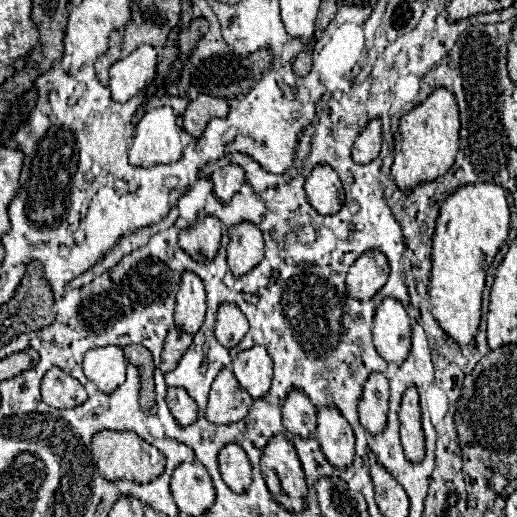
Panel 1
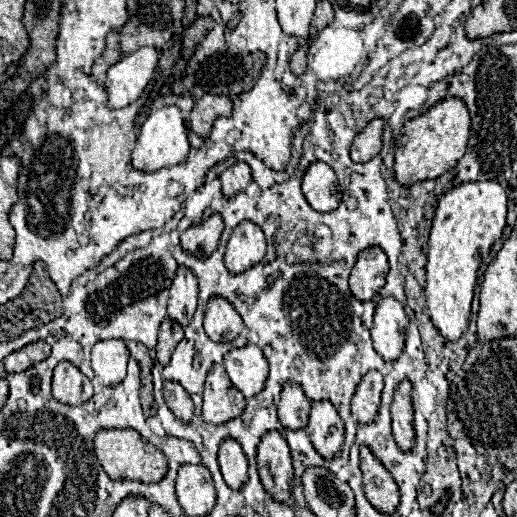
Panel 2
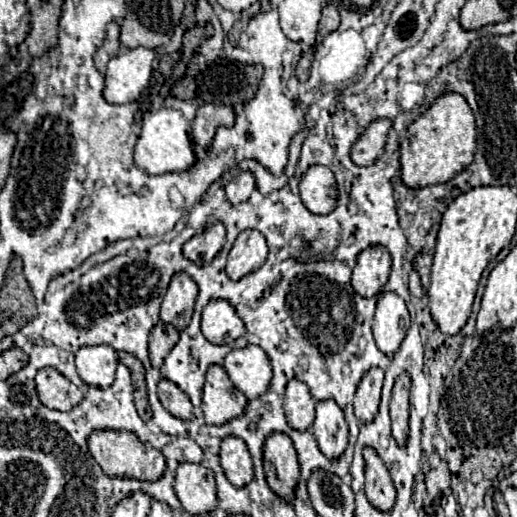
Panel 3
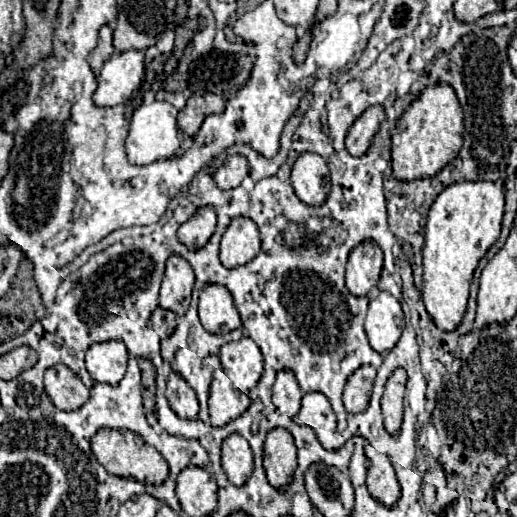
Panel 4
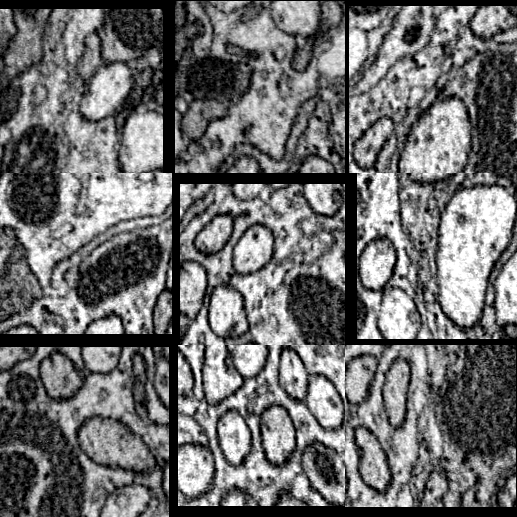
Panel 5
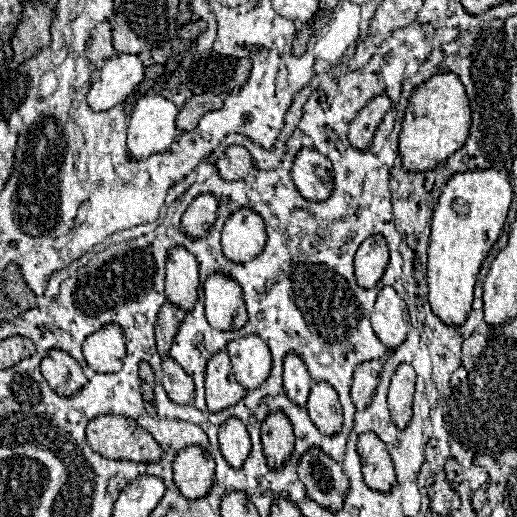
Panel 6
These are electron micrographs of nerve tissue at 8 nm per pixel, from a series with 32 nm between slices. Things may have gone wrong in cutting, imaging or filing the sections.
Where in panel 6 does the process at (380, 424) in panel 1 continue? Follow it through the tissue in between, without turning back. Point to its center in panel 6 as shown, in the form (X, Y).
(367, 377)

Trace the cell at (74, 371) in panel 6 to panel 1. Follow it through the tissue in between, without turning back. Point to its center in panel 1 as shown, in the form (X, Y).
(60, 390)

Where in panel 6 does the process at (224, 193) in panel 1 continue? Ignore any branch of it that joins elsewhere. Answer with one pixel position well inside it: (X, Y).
(234, 166)

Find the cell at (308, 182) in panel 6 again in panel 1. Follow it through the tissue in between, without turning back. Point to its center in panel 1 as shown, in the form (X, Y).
(325, 192)

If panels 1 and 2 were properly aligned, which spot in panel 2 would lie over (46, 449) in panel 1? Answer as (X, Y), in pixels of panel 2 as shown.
(51, 451)

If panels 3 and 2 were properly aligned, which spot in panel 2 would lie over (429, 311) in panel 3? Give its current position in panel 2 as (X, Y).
(428, 312)

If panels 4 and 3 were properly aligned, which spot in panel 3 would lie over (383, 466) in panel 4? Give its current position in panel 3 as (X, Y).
(378, 468)

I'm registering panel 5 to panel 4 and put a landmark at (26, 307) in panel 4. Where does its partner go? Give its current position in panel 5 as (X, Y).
(26, 290)

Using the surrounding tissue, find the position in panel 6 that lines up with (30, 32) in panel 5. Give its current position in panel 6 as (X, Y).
(39, 20)

